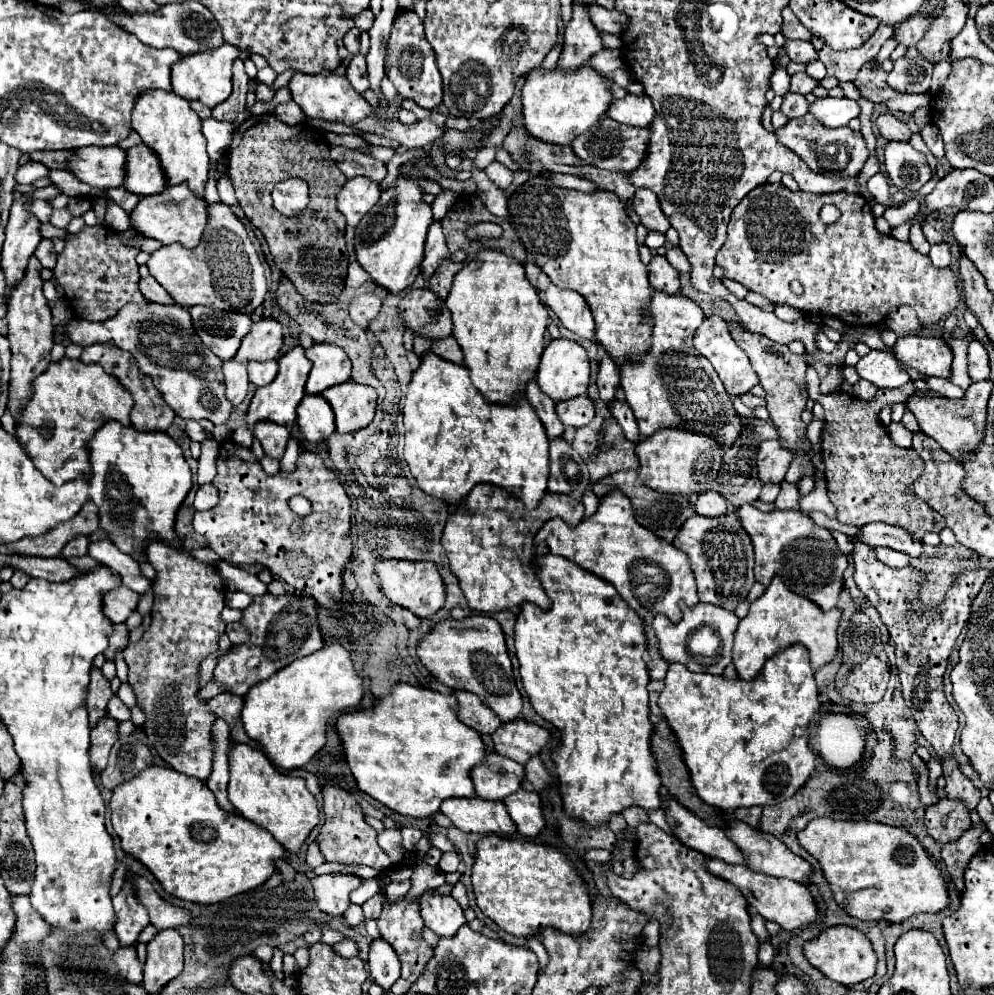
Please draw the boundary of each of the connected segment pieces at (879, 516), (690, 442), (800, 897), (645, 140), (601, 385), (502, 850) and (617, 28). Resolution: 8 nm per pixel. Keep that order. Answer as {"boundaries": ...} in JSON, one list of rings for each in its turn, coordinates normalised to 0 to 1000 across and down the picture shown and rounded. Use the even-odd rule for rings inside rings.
{"boundaries":[[[[816,368],[811,372],[811,392],[819,404],[825,404],[831,420],[827,434],[827,462],[829,482],[833,498],[843,513],[843,523],[855,529],[869,529],[873,525],[891,525],[905,529],[915,535],[922,543],[928,543],[932,535],[946,537],[952,531],[950,519],[934,511],[926,501],[920,498],[918,486],[930,474],[930,462],[920,450],[905,450],[897,446],[891,428],[883,416],[897,402],[911,402],[922,390],[918,384],[903,392],[883,392],[881,400],[869,404],[851,394],[827,396],[825,381]]],[[[668,430],[648,440],[640,448],[640,456],[644,462],[644,480],[654,490],[668,496],[686,496],[694,501],[694,496],[704,496],[716,492],[720,476],[726,466],[728,448],[720,444],[720,438],[694,434],[686,430]]],[[[712,862],[712,874],[716,878],[724,880],[724,882],[728,880],[728,884],[736,886],[738,890],[742,890],[744,896],[748,898],[748,903],[753,905],[753,909],[757,911],[757,915],[761,915],[771,925],[777,925],[777,927],[785,929],[793,937],[805,935],[805,933],[821,927],[821,923],[823,923],[821,905],[819,905],[819,901],[815,898],[815,894],[809,888],[803,888],[803,886],[797,886],[797,884],[785,884],[785,882],[769,880],[765,876],[757,876],[751,870],[730,868],[728,864],[720,864],[720,862]]],[[[608,117],[600,129],[586,133],[575,145],[579,157],[584,157],[590,165],[608,169],[608,171],[630,171],[638,173],[650,159],[654,147],[654,131],[652,129],[636,129],[630,125],[622,125],[614,117]]],[[[608,358],[606,364],[604,364],[604,374],[602,374],[602,394],[604,394],[604,400],[608,404],[616,404],[618,402],[618,396],[620,396],[620,388],[624,384],[624,372],[622,372],[622,366],[616,362],[616,358]]],[[[499,838],[485,842],[479,854],[481,858],[475,870],[479,909],[505,935],[525,943],[541,941],[551,931],[579,941],[594,935],[596,905],[592,888],[567,856],[557,850]]],[[[596,4],[596,22],[600,24],[600,28],[604,28],[604,32],[612,32],[620,36],[626,36],[626,32],[632,28],[630,14],[622,10],[610,10],[602,4]]]]}

